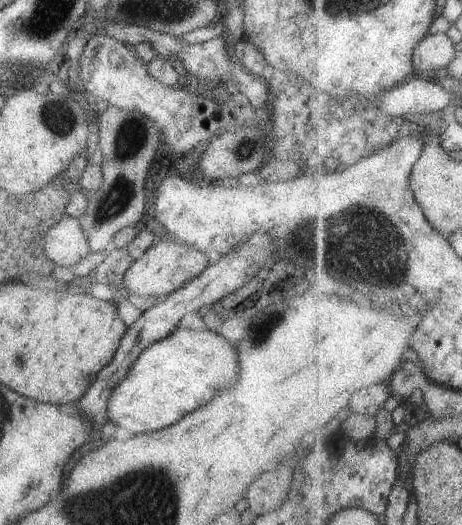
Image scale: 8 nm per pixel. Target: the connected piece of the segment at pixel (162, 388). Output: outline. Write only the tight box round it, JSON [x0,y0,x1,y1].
[107,328,238,436]

